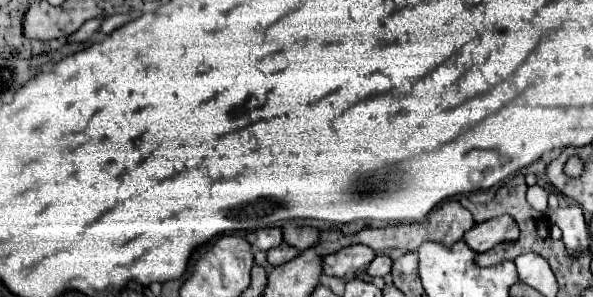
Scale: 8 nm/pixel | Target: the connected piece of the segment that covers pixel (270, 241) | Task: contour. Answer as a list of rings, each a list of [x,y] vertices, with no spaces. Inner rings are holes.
[[[272,227],[272,229],[258,229],[248,233],[248,243],[258,247],[260,251],[268,251],[272,247],[278,247],[284,239],[282,239],[282,229],[280,227]]]

